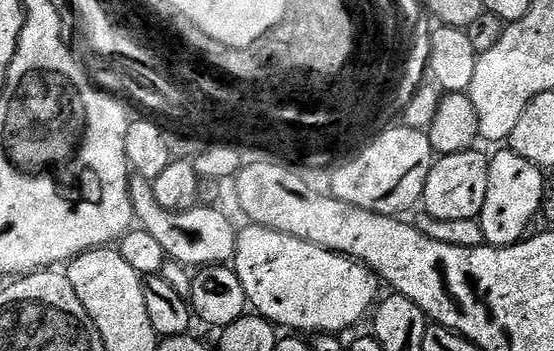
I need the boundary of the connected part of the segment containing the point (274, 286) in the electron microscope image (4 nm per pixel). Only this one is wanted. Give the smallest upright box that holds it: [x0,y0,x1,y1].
[233,226,381,334]

